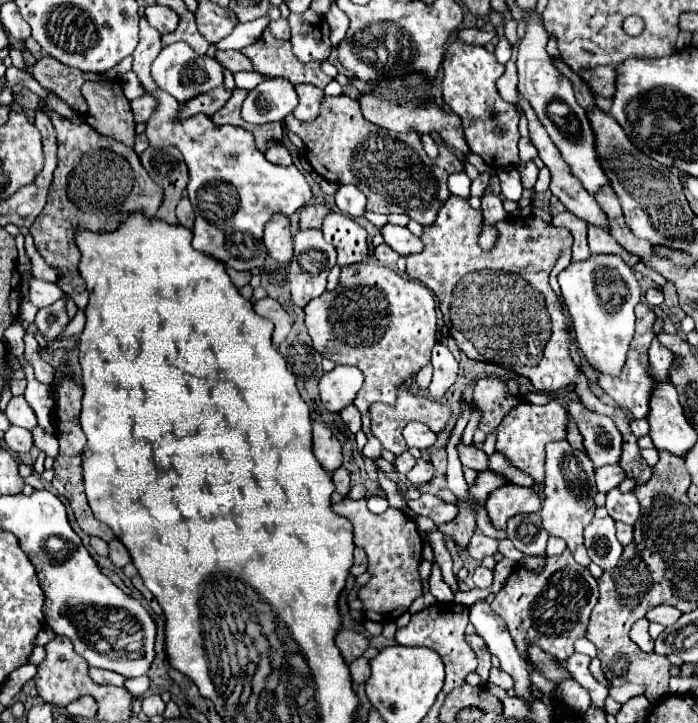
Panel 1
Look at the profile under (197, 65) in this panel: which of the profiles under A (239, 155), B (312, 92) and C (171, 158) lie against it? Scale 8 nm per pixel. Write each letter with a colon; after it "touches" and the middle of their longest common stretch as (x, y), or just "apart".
A: touches (170, 95)
B: apart
C: apart

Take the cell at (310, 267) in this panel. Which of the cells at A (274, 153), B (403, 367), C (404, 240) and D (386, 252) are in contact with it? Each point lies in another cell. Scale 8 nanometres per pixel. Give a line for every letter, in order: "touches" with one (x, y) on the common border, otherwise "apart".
A: apart
B: touches (314, 298)
C: apart
D: apart

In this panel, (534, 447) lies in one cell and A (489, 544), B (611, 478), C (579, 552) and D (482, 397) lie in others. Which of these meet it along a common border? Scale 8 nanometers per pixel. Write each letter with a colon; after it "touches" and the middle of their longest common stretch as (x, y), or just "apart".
A: apart
B: apart
C: touches (544, 456)
D: touches (507, 414)

